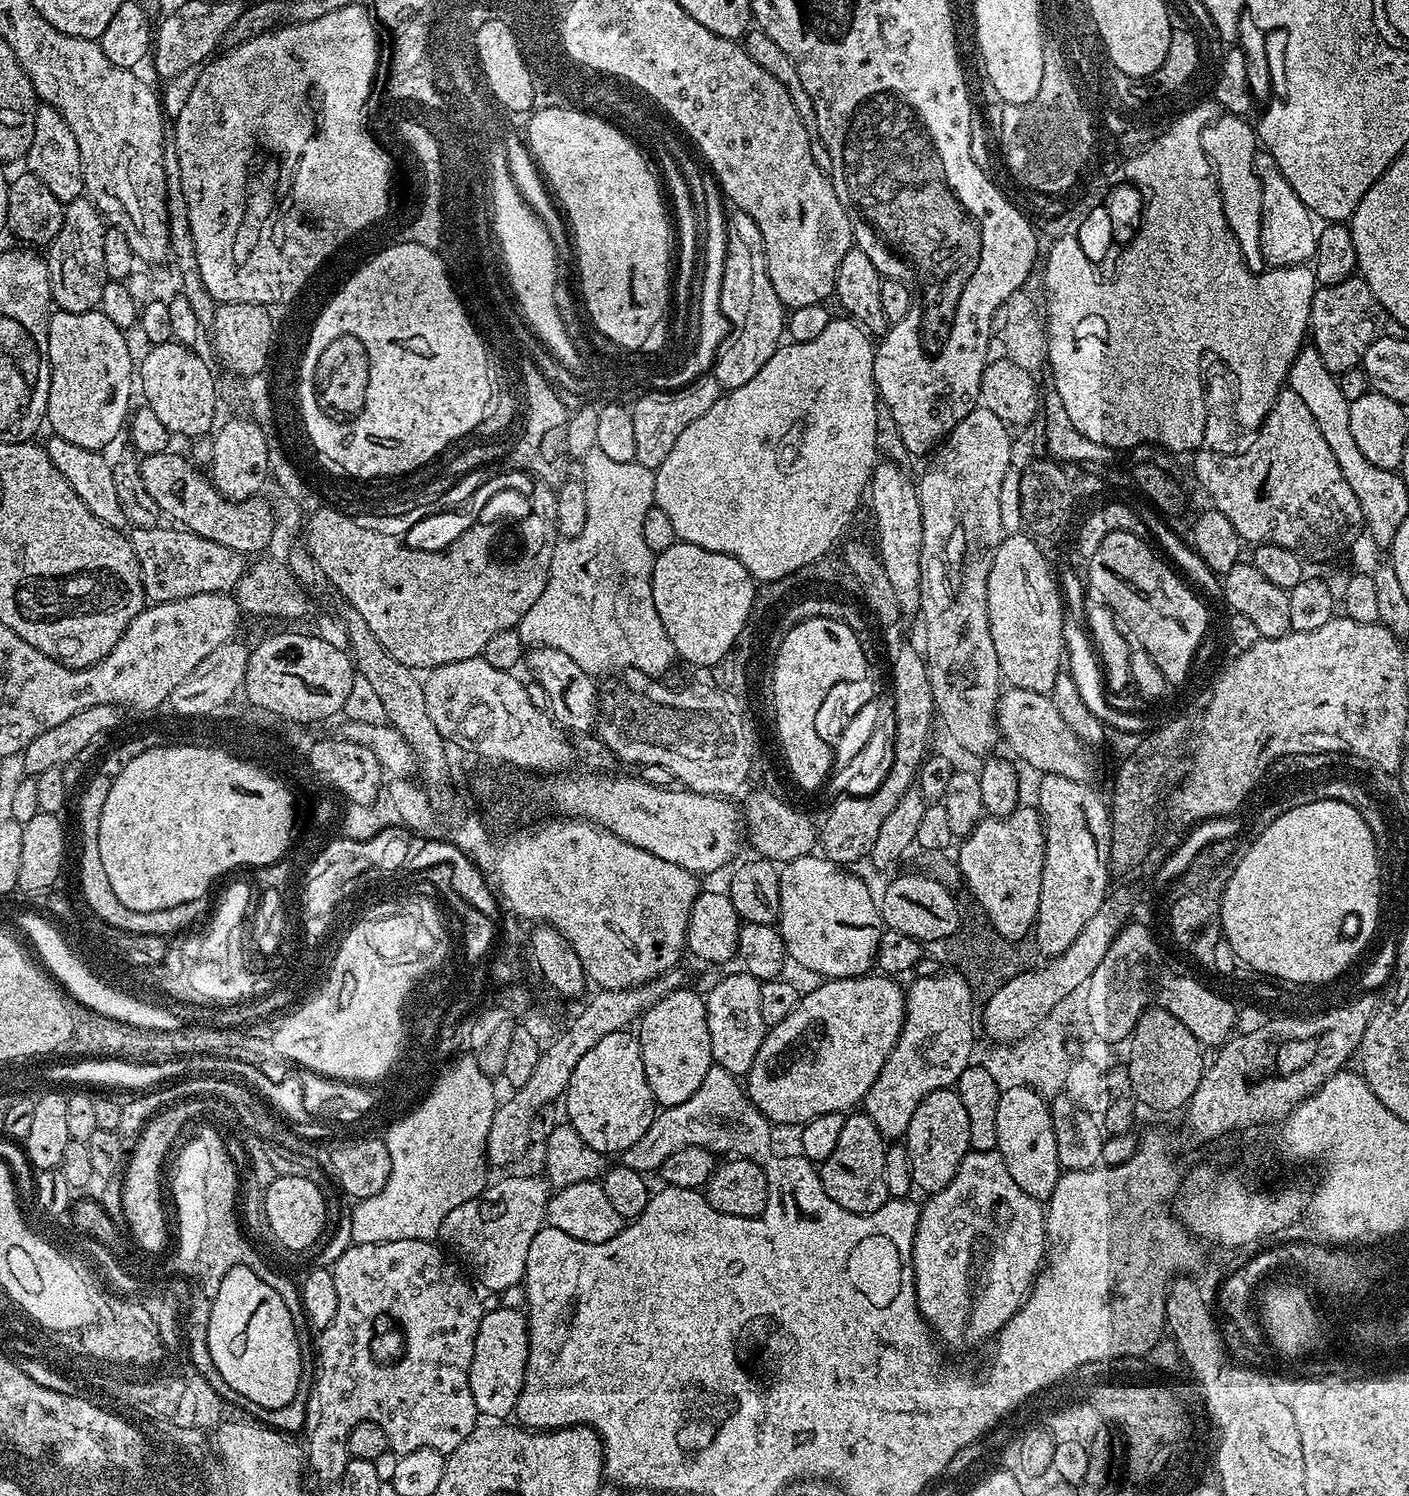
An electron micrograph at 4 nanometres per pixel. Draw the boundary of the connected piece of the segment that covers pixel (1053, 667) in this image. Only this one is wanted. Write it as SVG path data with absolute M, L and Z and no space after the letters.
M1023 531L1005 535L994 554L990 574L986 582L986 606L990 622L990 638L994 638L994 654L998 654L998 666L1001 677L1011 687L1022 690L1034 690L1034 694L1049 695L1054 686L1054 678L1062 671L1064 654L1064 605L1058 587L1054 568L1048 565L1044 557L1044 548L1034 546Z

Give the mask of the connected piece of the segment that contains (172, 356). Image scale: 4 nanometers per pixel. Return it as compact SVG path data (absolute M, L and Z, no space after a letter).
M175 342L153 344L147 350L149 352L145 354L144 361L141 364L139 361L138 364L138 388L139 391L140 388L144 391L143 403L150 410L154 410L154 414L158 414L158 419L162 422L162 426L166 426L166 430L171 432L173 437L207 437L217 423L218 383L216 384L215 378L212 377L212 364L200 358L187 344L177 344Z

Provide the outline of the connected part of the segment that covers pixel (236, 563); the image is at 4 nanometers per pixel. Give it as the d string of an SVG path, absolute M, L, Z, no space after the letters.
M179 526L135 528L130 532L132 549L138 558L144 595L152 604L174 602L194 594L231 593L246 571L245 553L218 546Z

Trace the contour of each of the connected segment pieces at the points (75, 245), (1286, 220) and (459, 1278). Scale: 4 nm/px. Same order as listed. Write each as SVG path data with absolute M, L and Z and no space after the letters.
M87 198L72 200L64 209L62 230L47 245L52 303L61 312L91 312L99 309L106 283L102 262L102 238L106 221Z
M1257 151L1254 166L1258 182L1262 186L1260 249L1264 255L1265 265L1278 268L1307 265L1316 255L1317 221L1302 202L1302 198L1298 198L1298 194L1294 194L1294 186L1290 186L1290 182L1286 182L1282 170L1278 170L1278 162L1274 162L1274 158L1269 152Z
M403 1240L402 1242L382 1242L381 1244L352 1244L335 1257L331 1267L334 1286L338 1293L338 1314L334 1314L334 1322L326 1326L318 1336L318 1355L314 1365L316 1371L316 1389L312 1397L307 1397L308 1418L306 1421L307 1463L313 1464L322 1475L339 1474L350 1459L348 1455L348 1435L358 1422L378 1422L388 1429L391 1451L399 1454L410 1454L420 1447L433 1447L442 1453L453 1452L462 1442L466 1442L469 1434L478 1426L478 1413L474 1394L470 1394L470 1366L474 1358L474 1342L478 1338L478 1326L484 1317L485 1309L481 1307L481 1297L477 1289L468 1285L468 1280L435 1248L432 1240Z

